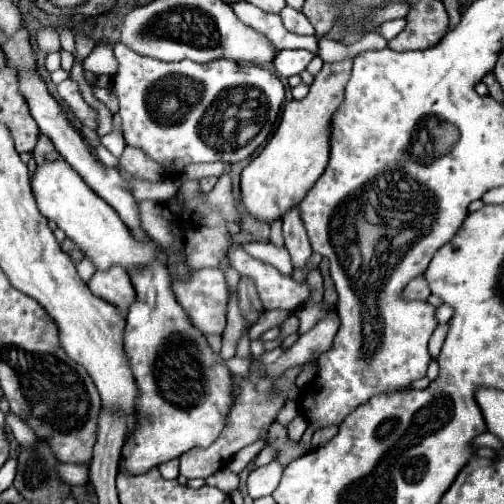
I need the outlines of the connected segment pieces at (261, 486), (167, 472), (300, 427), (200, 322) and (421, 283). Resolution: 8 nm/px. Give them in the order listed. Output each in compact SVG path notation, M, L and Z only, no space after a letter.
M274 460L268 466L262 466L258 470L252 470L248 476L248 496L252 500L262 498L262 496L270 496L282 478L282 466Z
M168 460L168 462L160 464L158 470L166 480L172 480L172 478L178 478L178 464L180 464L178 460Z
M296 416L288 426L286 426L286 430L288 430L288 436L290 436L290 440L294 440L294 442L298 442L300 438L302 438L302 434L304 434L304 430L306 430L306 420L304 420L304 416Z
M204 268L204 270L190 270L184 282L174 282L174 292L182 308L188 312L192 324L204 334L222 334L226 326L226 304L228 304L228 286L222 270L218 268Z
M424 276L414 278L414 280L402 290L402 298L404 298L404 300L422 300L422 302L424 302L428 296L430 296L430 288L428 288Z

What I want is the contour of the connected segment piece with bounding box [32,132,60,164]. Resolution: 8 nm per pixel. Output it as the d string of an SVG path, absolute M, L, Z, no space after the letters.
M42 132L38 134L38 142L36 142L36 148L34 148L32 156L34 156L36 164L40 164L40 162L44 162L44 160L56 160L56 158L60 158L60 154L58 154L58 150L54 148L52 140L50 140L46 134L42 134Z

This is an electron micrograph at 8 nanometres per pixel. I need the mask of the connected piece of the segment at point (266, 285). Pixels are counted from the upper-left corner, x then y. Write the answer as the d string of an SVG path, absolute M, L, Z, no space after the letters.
M240 246L228 252L228 260L232 262L230 266L236 268L242 276L254 280L264 310L294 312L310 300L312 288L308 286L308 282L296 282L292 276L278 272L274 266L252 258Z

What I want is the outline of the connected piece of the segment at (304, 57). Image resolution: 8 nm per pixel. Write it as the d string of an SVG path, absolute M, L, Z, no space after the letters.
M282 50L274 58L274 66L282 76L294 76L306 70L314 56L308 50Z

